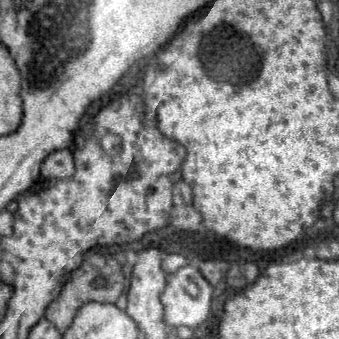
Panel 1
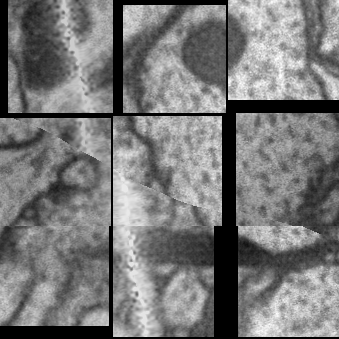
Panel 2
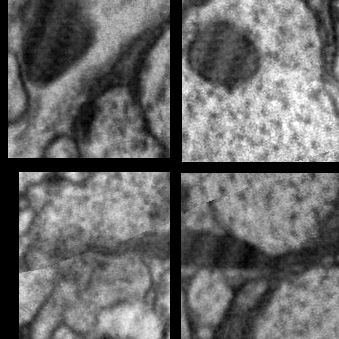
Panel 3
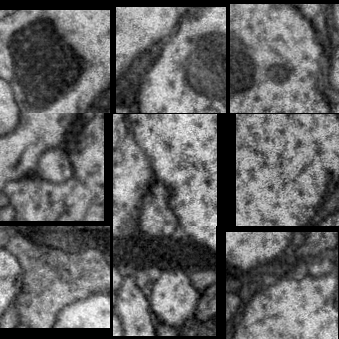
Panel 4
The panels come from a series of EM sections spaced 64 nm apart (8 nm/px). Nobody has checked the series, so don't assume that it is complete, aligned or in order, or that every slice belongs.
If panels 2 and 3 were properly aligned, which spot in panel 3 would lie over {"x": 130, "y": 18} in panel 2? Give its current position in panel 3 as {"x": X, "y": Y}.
{"x": 132, "y": 18}

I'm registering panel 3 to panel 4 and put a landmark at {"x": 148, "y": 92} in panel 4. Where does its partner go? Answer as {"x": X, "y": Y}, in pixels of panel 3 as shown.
{"x": 147, "y": 71}

